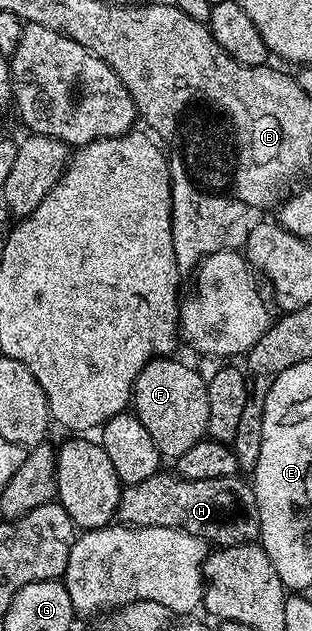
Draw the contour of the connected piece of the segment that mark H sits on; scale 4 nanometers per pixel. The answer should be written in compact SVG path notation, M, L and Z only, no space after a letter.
M171 471L155 472L146 482L127 485L120 493L119 523L134 528L142 526L170 526L186 534L202 538L210 546L229 548L251 544L260 539L260 519L256 490L239 475L230 478L202 478L187 480Z

